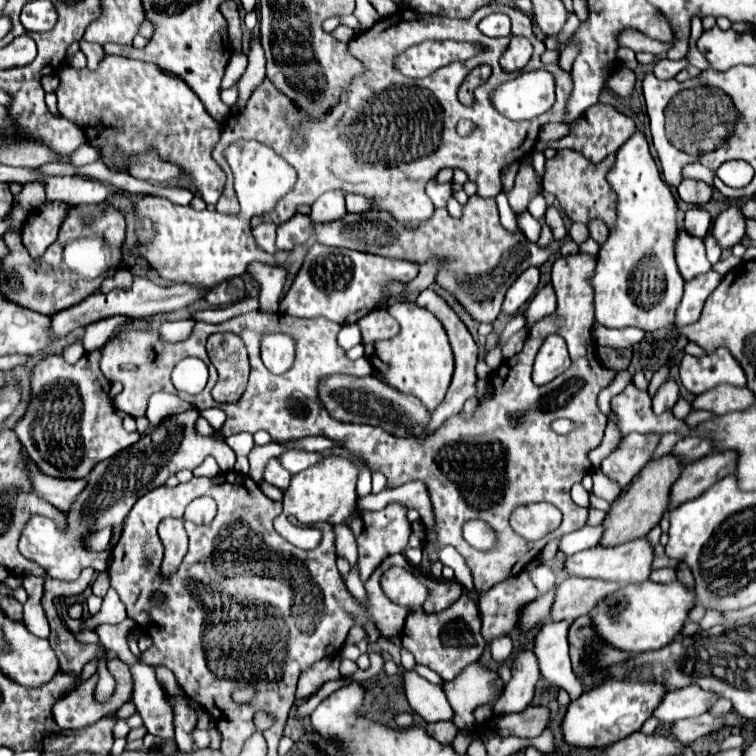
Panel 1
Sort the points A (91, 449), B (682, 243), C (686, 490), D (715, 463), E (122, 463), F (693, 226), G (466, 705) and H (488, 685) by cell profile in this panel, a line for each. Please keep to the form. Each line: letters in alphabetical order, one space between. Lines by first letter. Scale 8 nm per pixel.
A
B
C D
E
F
G H

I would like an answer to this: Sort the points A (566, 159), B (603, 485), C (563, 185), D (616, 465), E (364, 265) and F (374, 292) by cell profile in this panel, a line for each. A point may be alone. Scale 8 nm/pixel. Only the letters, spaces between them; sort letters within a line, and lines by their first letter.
A C
B
D
E F

